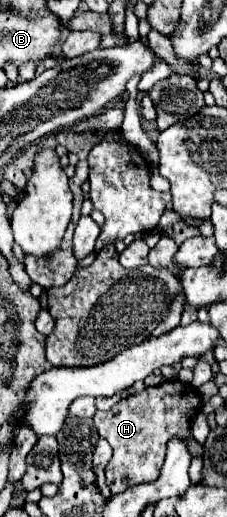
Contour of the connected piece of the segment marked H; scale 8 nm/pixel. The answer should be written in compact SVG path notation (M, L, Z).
M178 379L164 381L158 387L146 387L138 395L122 399L110 411L96 411L94 425L110 445L112 445L112 459L106 467L106 483L112 493L122 493L130 485L156 481L166 457L166 443L172 437L182 439L188 445L192 457L202 457L204 447L196 443L192 437L190 425L196 413L202 407L202 397L196 387L190 383L182 383Z

